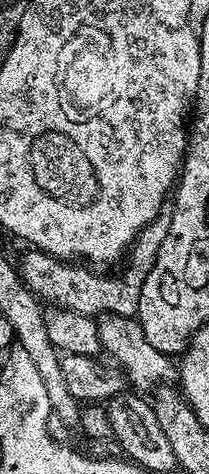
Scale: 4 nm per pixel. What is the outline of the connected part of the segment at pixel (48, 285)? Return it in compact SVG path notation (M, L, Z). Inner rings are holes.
M163 212L152 219L138 234L138 239L128 251L128 257L121 267L122 274L97 274L97 269L74 260L54 258L42 250L27 249L27 254L20 261L20 273L31 293L39 300L57 303L59 307L74 310L78 314L101 316L119 314L125 318L137 315L140 304L140 288L152 272L152 264L158 255L164 236L168 236L169 213ZM126 266L126 267L125 267ZM47 298L47 300L46 300Z

